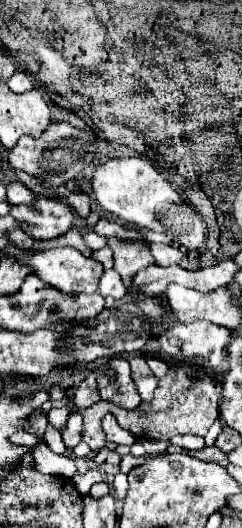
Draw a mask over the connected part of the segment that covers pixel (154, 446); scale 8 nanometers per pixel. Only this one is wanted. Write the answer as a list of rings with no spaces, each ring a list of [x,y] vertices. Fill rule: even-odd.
[[[140,439],[140,443],[146,449],[148,454],[160,454],[165,453],[170,446],[169,441],[157,441],[151,439]]]

